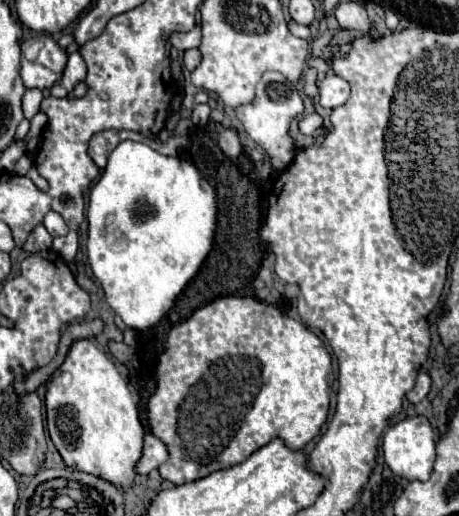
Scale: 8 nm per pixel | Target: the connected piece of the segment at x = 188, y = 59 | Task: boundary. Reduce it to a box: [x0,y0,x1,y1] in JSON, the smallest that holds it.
[183,49,201,71]

